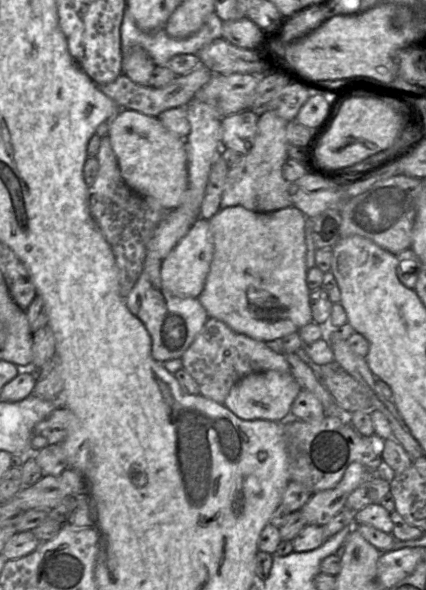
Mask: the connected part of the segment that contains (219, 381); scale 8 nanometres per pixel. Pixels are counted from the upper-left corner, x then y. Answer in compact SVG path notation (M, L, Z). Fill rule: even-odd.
M209 317L189 348L181 356L183 369L197 382L200 394L217 403L224 403L231 388L251 373L275 370L290 372L283 353L272 351L264 341L233 331L224 322Z

